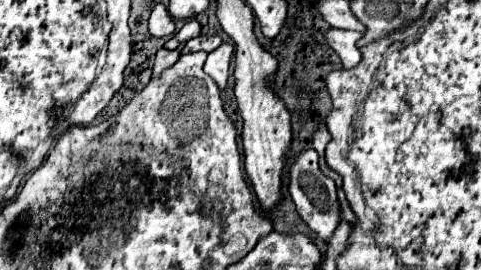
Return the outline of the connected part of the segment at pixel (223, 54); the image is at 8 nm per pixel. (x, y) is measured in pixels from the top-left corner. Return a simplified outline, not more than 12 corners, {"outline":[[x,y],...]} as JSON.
{"outline":[[221,43],[209,53],[205,73],[227,85],[233,45]]}

